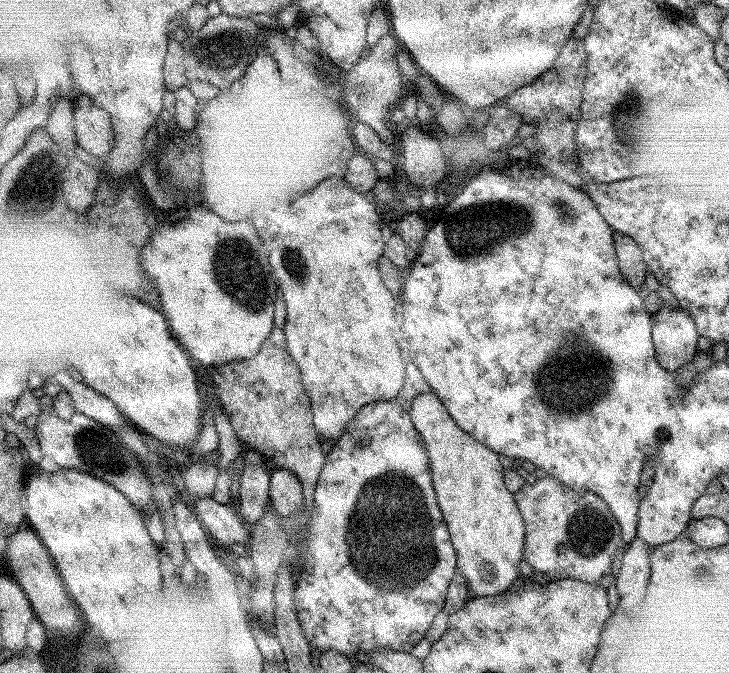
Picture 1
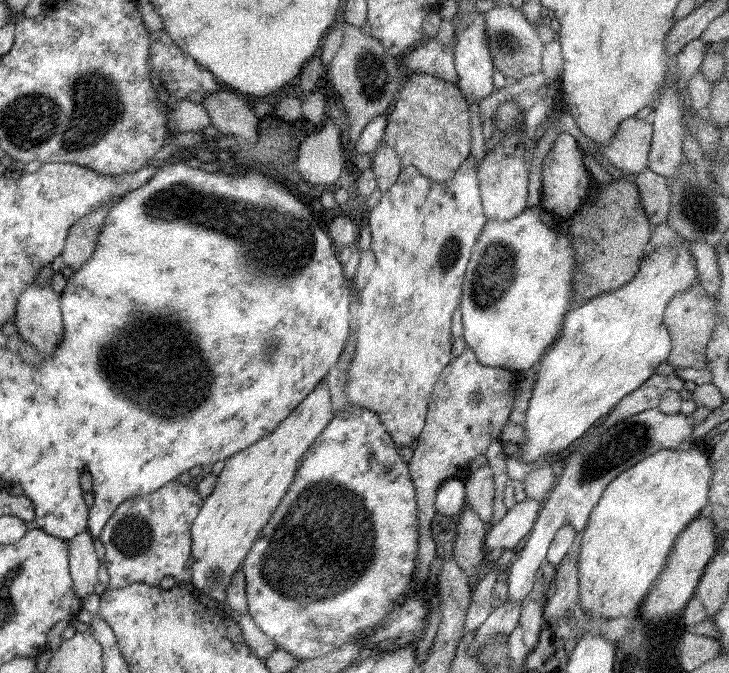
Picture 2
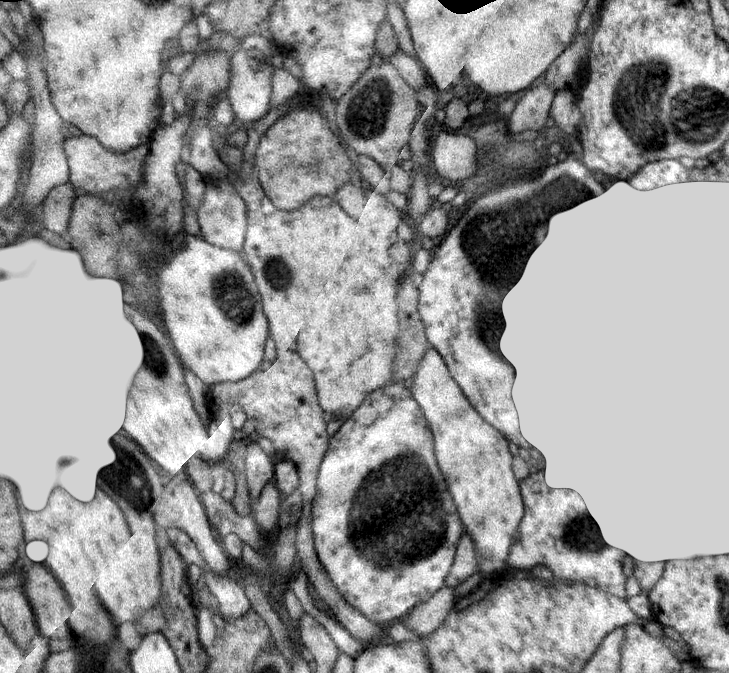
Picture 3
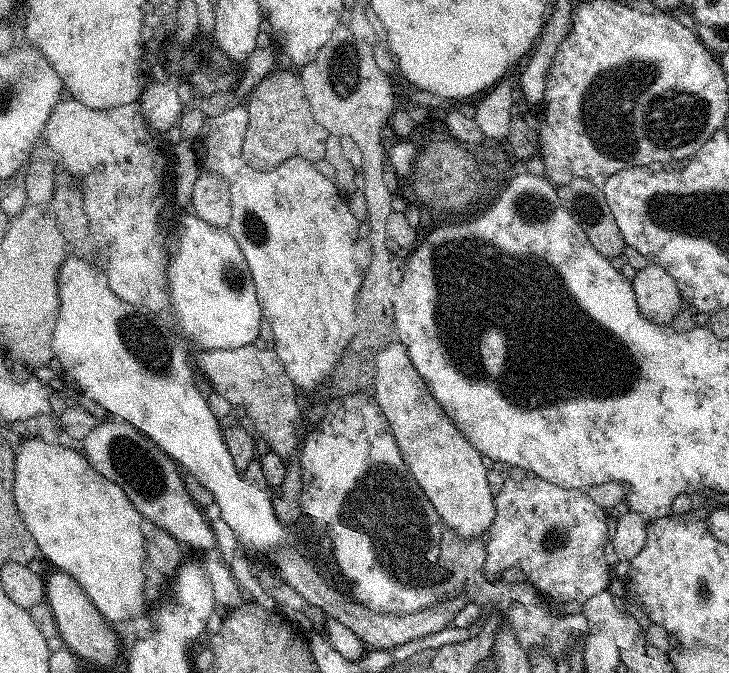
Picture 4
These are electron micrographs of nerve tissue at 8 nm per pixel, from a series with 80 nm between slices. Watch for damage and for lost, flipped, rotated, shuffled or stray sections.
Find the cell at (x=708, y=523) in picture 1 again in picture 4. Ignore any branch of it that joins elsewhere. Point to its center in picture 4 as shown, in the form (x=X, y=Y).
(x=720, y=525)

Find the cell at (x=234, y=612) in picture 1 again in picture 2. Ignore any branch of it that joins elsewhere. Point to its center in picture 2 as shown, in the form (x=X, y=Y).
(x=586, y=474)

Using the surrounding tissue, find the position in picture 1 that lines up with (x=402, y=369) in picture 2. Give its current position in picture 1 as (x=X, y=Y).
(x=338, y=361)

